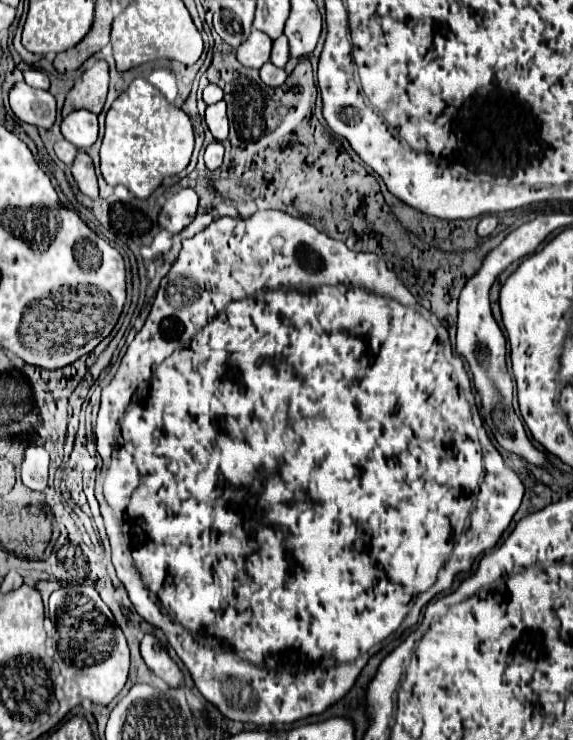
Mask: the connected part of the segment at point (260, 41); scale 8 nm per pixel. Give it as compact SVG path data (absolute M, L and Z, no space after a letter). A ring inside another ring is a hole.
M253 30L251 36L237 48L237 60L247 66L259 70L267 60L271 52L271 38L263 36L263 32Z

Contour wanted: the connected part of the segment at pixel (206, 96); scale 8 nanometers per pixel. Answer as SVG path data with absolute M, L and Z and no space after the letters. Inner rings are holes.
M209 84L203 90L203 100L205 100L205 104L215 104L215 102L223 100L223 90L217 84Z

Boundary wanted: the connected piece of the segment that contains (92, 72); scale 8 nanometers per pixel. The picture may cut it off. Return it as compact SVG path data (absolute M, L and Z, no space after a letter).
M97 60L91 68L83 72L83 76L69 90L63 106L63 116L79 108L99 114L105 104L107 86L109 86L109 66L105 60Z

